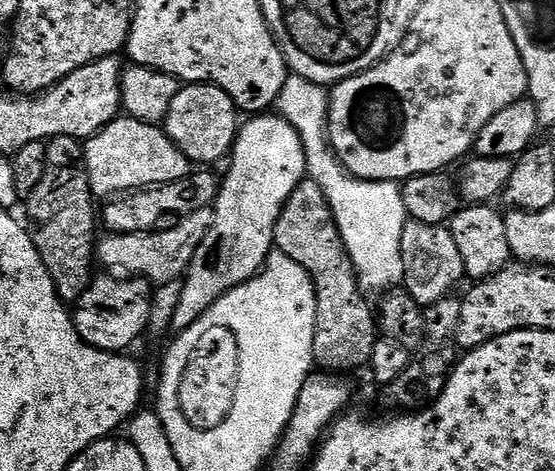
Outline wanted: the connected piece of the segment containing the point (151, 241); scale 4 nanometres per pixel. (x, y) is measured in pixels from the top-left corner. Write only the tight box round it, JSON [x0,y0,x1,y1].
[94,210,212,284]

